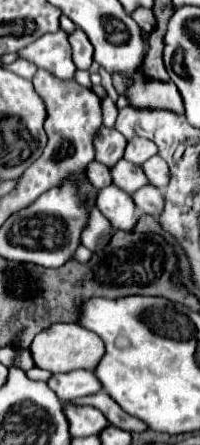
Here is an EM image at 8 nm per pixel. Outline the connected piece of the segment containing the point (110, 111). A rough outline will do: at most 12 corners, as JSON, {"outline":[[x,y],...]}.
{"outline":[[105,98],[105,126],[113,128],[119,112],[111,98]]}

